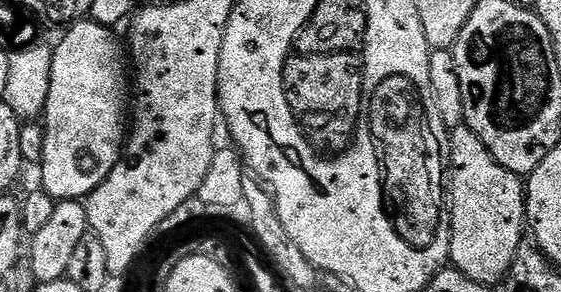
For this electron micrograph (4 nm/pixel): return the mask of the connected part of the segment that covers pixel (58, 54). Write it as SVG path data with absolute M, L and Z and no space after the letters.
M88 17L81 21L75 21L65 28L66 36L59 41L58 47L53 48L52 57L52 77L50 78L50 88L48 89L48 101L44 112L44 153L40 170L42 170L41 190L48 192L56 201L64 199L85 200L87 195L91 195L102 182L112 173L112 169L118 163L122 155L123 146L128 138L128 99L126 103L126 75L128 79L128 67L122 64L122 55L124 59L124 47L118 44L118 39L113 30L99 23L93 23Z

